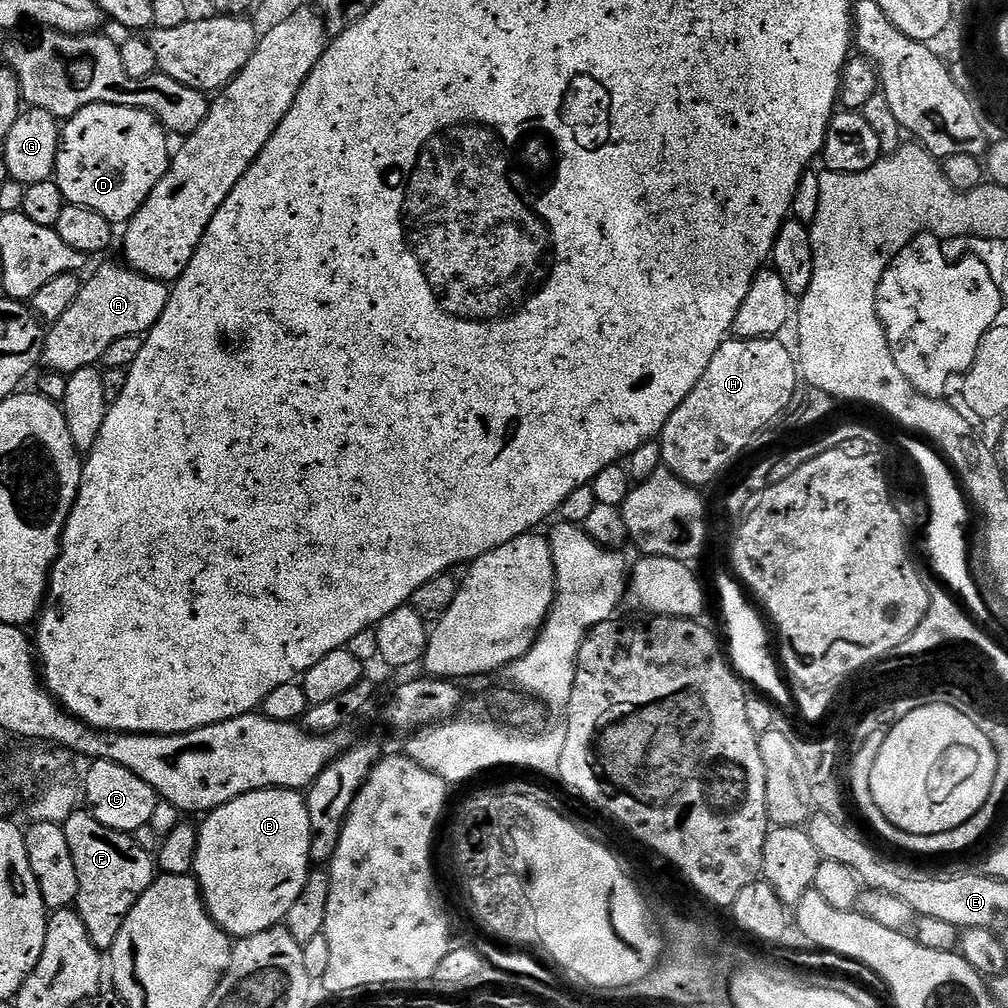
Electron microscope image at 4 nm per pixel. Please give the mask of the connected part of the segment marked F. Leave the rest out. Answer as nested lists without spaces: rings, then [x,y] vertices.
[[[87,810],[72,812],[62,827],[70,846],[70,854],[74,854],[74,870],[78,870],[78,894],[74,911],[82,918],[90,934],[90,942],[94,942],[96,948],[110,950],[114,946],[114,938],[118,938],[118,930],[122,930],[122,922],[126,922],[126,914],[130,914],[134,902],[138,902],[138,898],[146,894],[158,875],[153,853],[148,853],[142,845],[135,844],[132,841],[135,839],[129,833],[115,832],[102,826],[102,822],[98,822]]]

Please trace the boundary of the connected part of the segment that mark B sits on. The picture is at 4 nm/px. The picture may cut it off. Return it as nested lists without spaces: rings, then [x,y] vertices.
[[[267,788],[242,794],[242,798],[234,798],[234,802],[213,808],[201,820],[204,821],[198,824],[198,850],[192,872],[212,921],[232,938],[253,936],[277,927],[286,918],[290,906],[298,902],[313,867],[307,799],[291,788]]]

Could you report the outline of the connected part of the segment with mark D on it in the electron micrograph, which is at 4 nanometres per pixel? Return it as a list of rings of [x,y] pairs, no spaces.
[[[91,104],[82,110],[78,110],[78,114],[69,116],[63,125],[60,133],[60,149],[58,150],[58,158],[56,159],[56,170],[54,179],[56,185],[62,190],[65,201],[70,204],[77,204],[83,208],[94,210],[98,214],[102,214],[102,218],[106,218],[114,226],[127,225],[132,219],[132,215],[144,205],[146,198],[150,198],[150,194],[154,190],[154,186],[158,186],[158,182],[162,182],[162,178],[168,173],[168,165],[170,163],[170,148],[168,152],[169,133],[166,131],[160,121],[153,118],[146,110],[138,110],[130,106],[114,106],[113,104]]]

